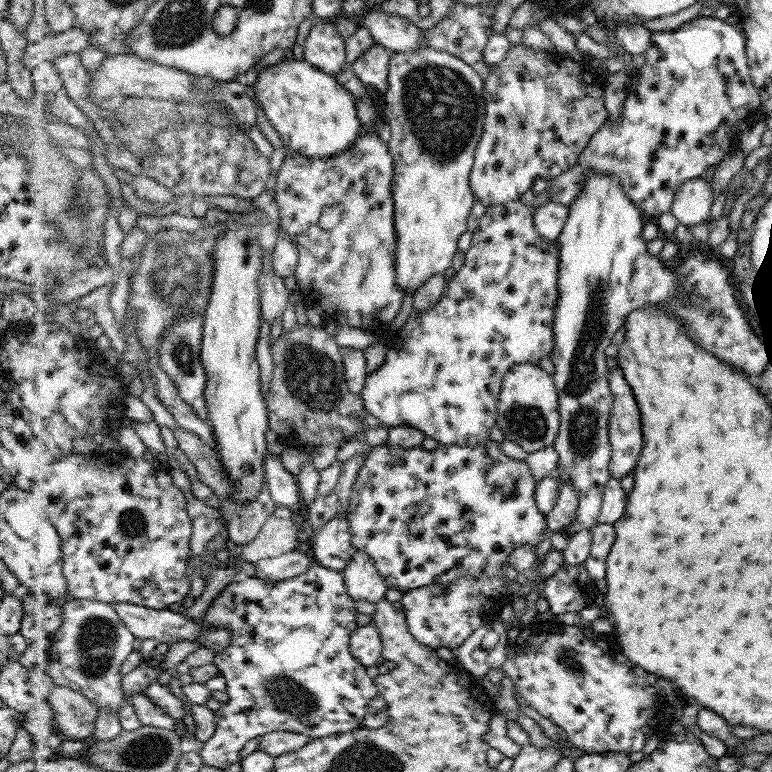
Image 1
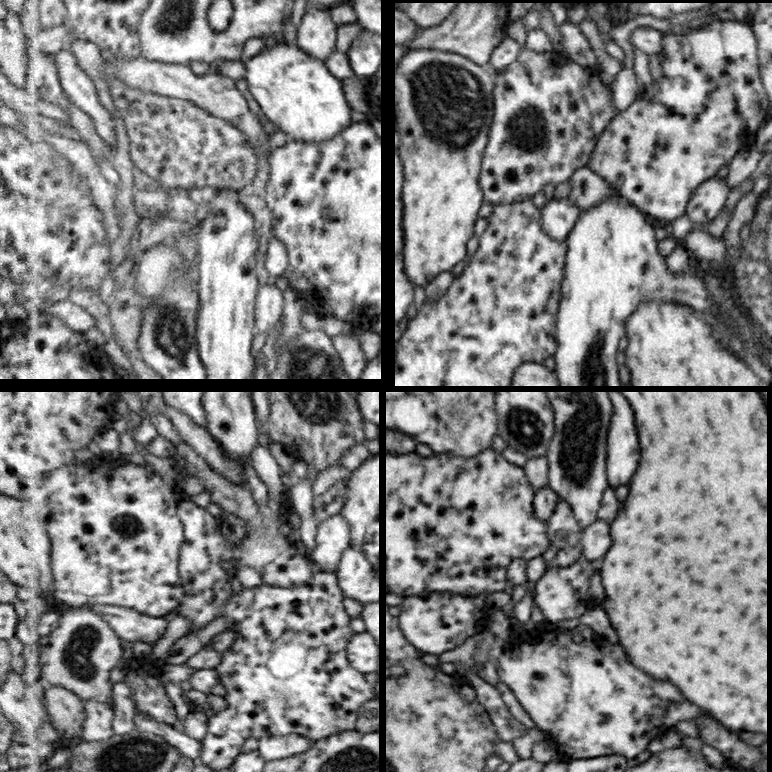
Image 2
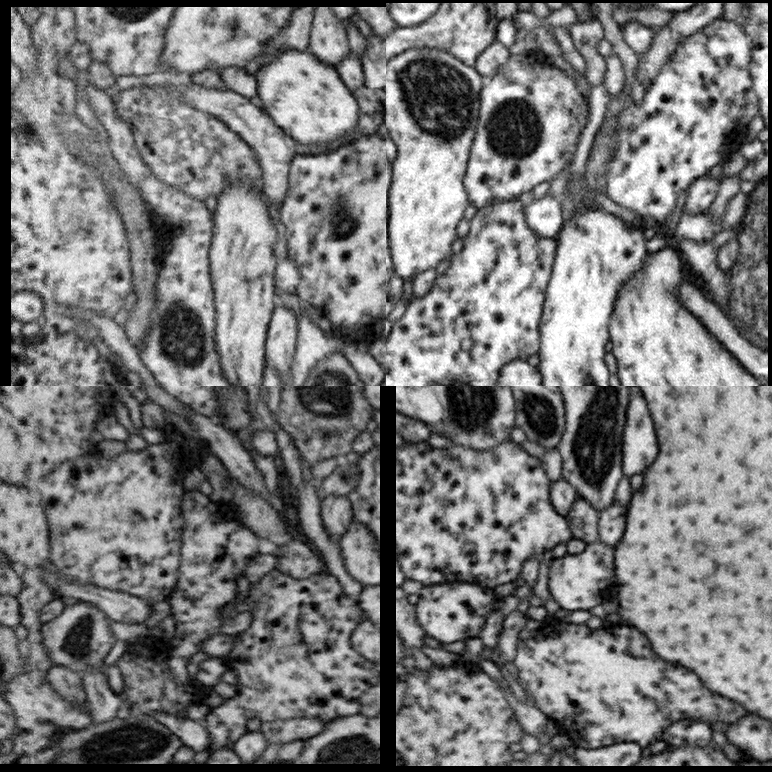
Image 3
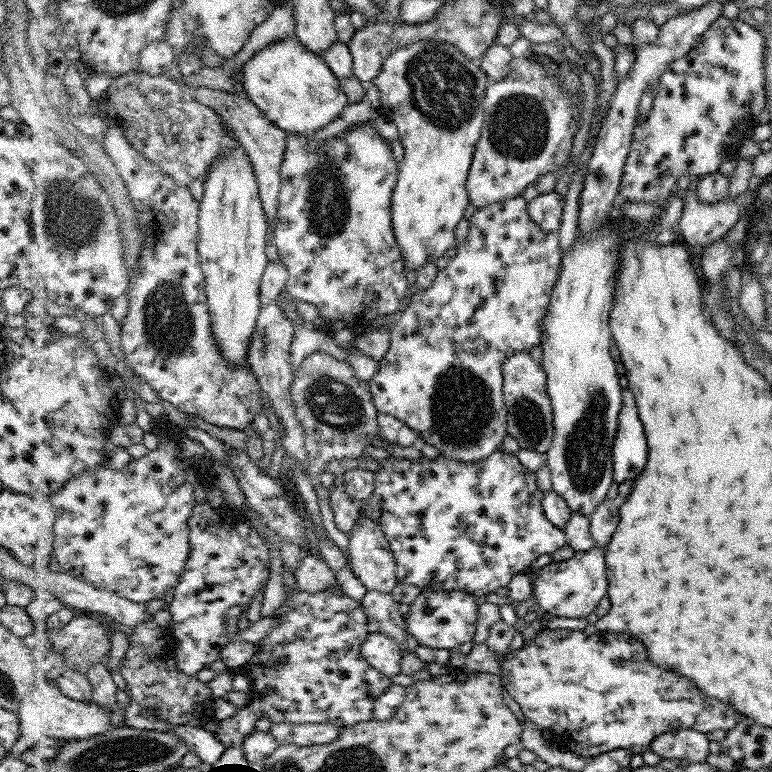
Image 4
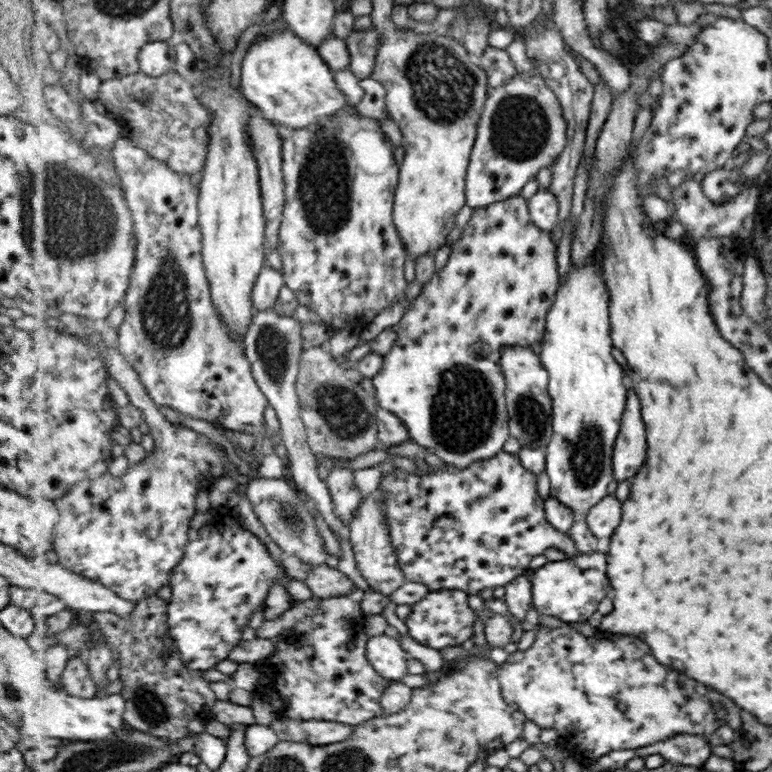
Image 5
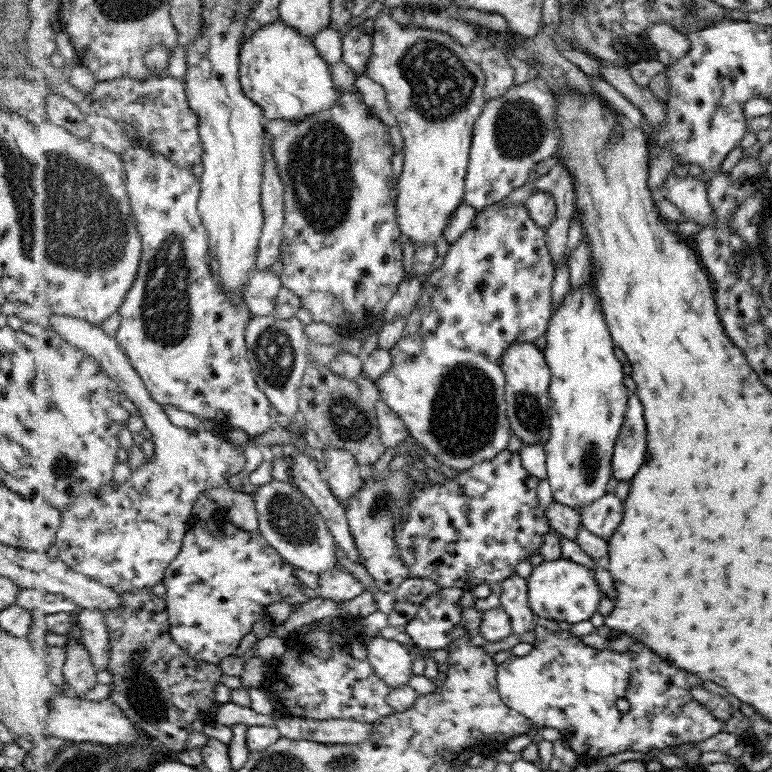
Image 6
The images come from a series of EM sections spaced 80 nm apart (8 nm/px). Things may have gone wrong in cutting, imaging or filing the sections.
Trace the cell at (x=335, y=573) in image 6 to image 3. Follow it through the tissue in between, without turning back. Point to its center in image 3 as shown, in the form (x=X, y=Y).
(x=301, y=561)

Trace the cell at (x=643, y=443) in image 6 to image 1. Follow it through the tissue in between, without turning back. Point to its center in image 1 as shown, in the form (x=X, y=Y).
(x=626, y=437)

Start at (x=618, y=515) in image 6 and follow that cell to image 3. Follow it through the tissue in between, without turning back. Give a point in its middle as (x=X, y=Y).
(x=613, y=522)

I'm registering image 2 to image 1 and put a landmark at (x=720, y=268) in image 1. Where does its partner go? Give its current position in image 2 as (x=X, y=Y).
(x=728, y=270)

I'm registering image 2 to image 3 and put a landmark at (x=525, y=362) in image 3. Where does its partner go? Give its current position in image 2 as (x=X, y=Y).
(x=538, y=361)

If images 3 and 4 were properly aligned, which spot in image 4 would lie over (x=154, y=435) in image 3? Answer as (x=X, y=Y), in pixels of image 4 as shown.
(x=160, y=443)

